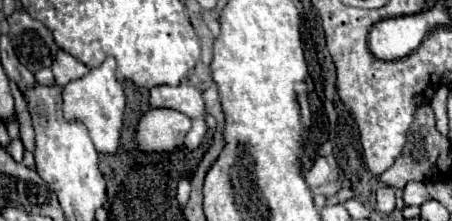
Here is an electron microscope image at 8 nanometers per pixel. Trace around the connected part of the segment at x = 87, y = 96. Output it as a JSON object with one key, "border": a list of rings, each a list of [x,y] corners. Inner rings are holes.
{"border":[[[108,57],[100,67],[90,69],[84,77],[78,77],[64,87],[64,117],[68,121],[72,119],[82,121],[88,127],[90,139],[94,141],[96,149],[102,153],[114,153],[118,149],[124,107],[126,107],[126,95],[122,83],[116,77],[114,57]]]}

